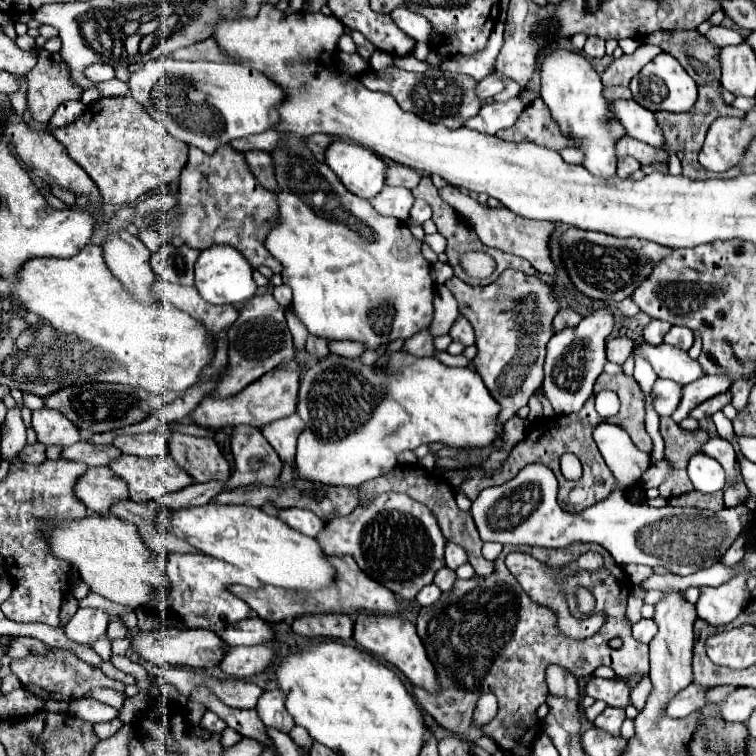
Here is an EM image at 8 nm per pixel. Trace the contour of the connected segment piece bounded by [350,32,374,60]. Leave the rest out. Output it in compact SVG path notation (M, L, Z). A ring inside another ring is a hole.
M352 32L350 36L352 36L354 44L356 44L356 52L358 52L364 60L370 60L370 56L372 56L372 52L374 52L374 46L372 46L366 38L362 38L360 32Z

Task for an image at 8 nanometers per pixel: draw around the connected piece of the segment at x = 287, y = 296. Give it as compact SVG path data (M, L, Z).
M282 284L282 286L276 286L274 292L272 292L272 296L274 296L276 302L278 302L280 306L284 306L284 308L290 306L290 302L292 302L292 290L290 290L288 286L284 286L284 284Z

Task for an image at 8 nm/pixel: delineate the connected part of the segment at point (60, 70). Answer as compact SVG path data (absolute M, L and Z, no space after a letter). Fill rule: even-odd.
M40 50L38 64L26 76L28 108L36 122L48 124L60 102L80 100L84 88L70 80L70 70L60 54Z

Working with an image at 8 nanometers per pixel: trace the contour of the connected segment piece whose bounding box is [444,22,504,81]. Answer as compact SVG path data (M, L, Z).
M498 22L494 26L484 50L476 52L474 56L457 55L446 59L444 71L468 74L474 76L478 81L486 74L490 74L492 60L496 60L496 54L500 52L500 46L502 46L502 30L504 30L504 24Z

